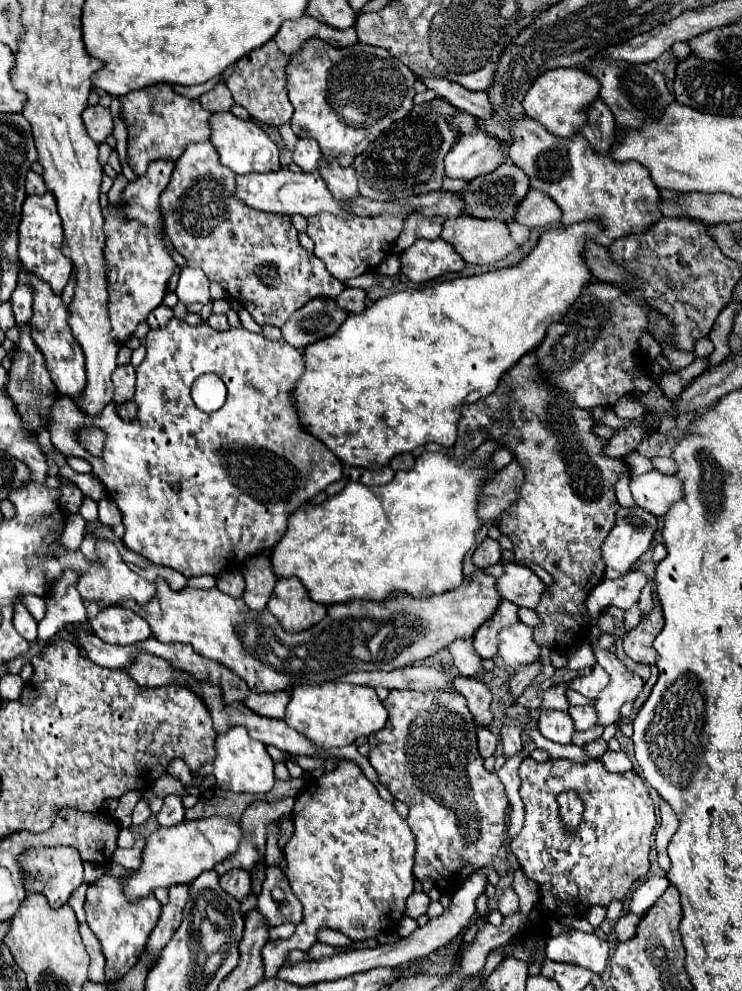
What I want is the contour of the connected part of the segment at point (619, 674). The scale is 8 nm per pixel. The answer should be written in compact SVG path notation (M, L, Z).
M595 647L595 657L597 657L597 663L601 663L601 667L605 667L605 671L611 677L609 685L605 687L605 691L601 691L595 703L599 723L609 725L617 721L621 705L627 701L633 701L639 695L639 691L643 689L643 679L631 673L613 653L609 653L609 649Z

